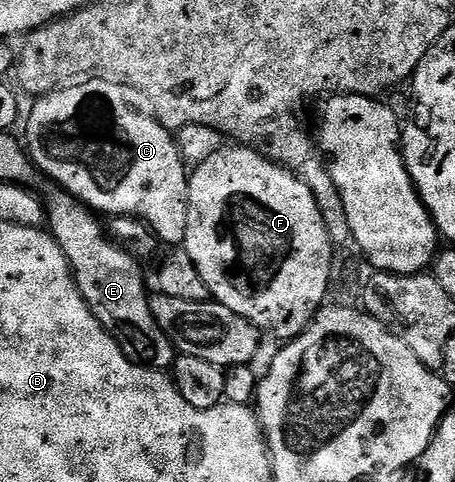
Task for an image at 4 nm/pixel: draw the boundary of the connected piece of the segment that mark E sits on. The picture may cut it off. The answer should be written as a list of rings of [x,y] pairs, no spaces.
[[[50,189],[54,190],[44,194],[48,230],[60,244],[88,308],[96,320],[100,320],[102,327],[122,343],[124,356],[131,358],[138,366],[169,371],[173,367],[176,351],[170,337],[162,331],[160,324],[156,324],[156,316],[150,307],[152,294],[146,291],[143,263],[110,237],[104,229],[103,219],[90,207],[73,198],[67,190]]]

